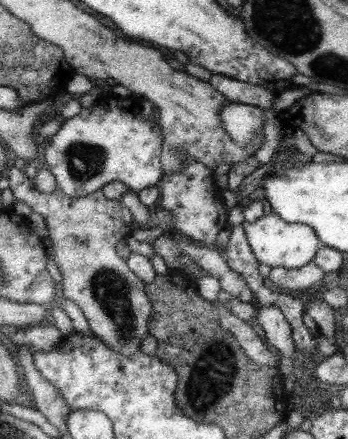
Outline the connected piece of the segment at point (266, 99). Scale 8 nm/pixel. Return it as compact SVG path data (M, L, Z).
M213 73L209 83L215 87L215 90L221 91L229 102L249 104L260 107L261 110L273 108L274 99L278 95L261 85L239 81L221 74Z

